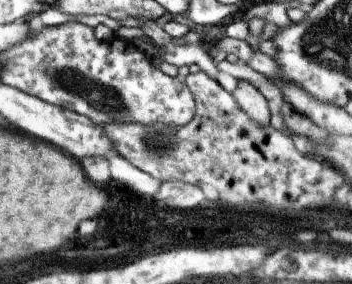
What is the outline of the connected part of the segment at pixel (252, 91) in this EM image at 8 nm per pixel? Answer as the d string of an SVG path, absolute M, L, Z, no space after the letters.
M239 80L232 95L249 118L255 119L259 126L269 126L270 113L267 100L252 83Z

